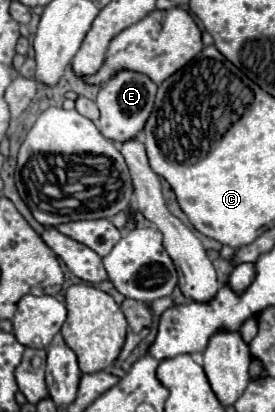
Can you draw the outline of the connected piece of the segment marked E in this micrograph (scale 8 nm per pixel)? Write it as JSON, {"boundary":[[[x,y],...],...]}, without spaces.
{"boundary":[[[132,70],[116,72],[106,84],[102,84],[96,98],[102,126],[100,132],[116,142],[130,140],[144,128],[144,122],[148,120],[154,106],[154,96],[156,96],[156,84],[146,74],[138,74]]]}

